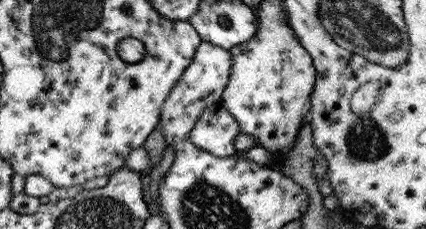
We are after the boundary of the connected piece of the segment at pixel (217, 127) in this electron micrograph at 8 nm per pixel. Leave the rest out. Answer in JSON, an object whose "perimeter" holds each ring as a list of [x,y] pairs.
{"perimeter":[[[219,102],[204,109],[192,127],[190,140],[212,155],[229,157],[236,152],[234,141],[240,133],[234,116]]]}

